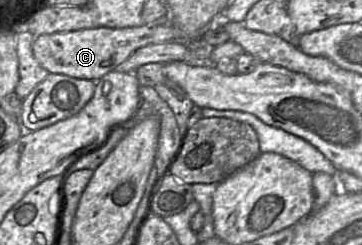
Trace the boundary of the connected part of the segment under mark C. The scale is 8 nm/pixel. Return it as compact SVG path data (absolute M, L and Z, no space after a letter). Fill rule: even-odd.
M173 24L141 25L138 27L95 27L71 32L43 34L35 38L33 56L49 73L64 74L77 79L98 81L114 70L135 50L148 44L182 40Z

